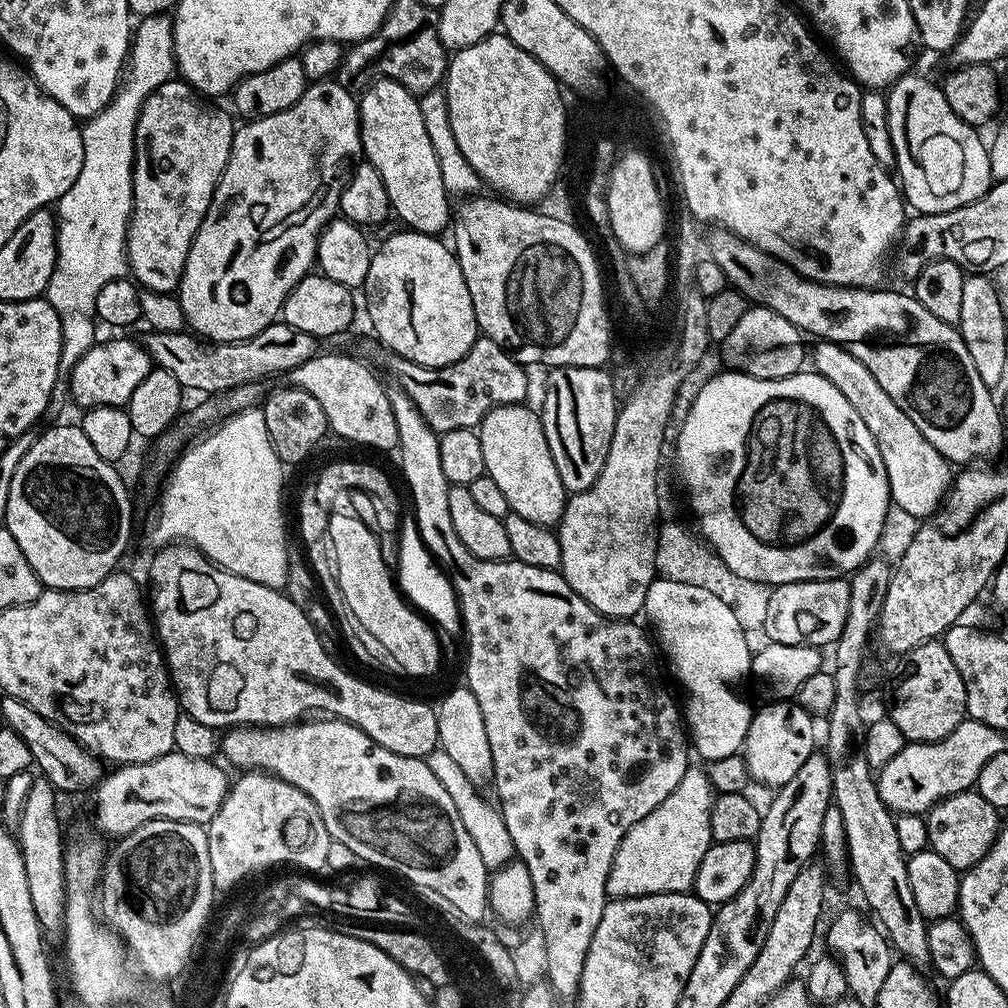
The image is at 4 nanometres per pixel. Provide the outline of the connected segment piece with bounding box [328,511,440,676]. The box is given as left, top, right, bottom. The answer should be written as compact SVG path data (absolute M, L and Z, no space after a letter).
M333 511L328 518L328 542L336 561L336 577L342 595L347 594L355 609L354 616L363 621L372 632L396 655L400 672L409 672L412 676L432 676L440 668L440 644L436 641L437 629L402 595L393 573L388 573L388 564L384 561L384 552L376 541L376 536L356 516L348 512Z

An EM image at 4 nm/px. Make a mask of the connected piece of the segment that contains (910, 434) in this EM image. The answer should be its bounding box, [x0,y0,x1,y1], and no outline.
[810,343,954,518]

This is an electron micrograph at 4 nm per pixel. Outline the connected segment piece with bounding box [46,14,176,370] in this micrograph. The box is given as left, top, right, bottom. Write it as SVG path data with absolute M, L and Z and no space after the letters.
M168 14L143 17L135 25L130 55L122 83L111 102L91 117L82 128L84 161L78 178L54 205L56 218L56 269L50 274L46 299L60 319L62 330L61 369L71 370L97 343L96 299L106 282L125 279L128 266L128 223L132 217L132 163L136 153L134 137L140 108L162 86L173 79L174 30Z

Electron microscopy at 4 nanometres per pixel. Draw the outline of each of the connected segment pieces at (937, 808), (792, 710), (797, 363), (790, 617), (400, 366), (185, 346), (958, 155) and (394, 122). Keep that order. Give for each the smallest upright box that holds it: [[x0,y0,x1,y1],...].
[[926,790,1002,870],[742,698,817,790],[722,306,806,380],[766,578,850,649],[384,335,528,434],[142,322,317,394],[886,74,994,214],[358,78,454,237]]

